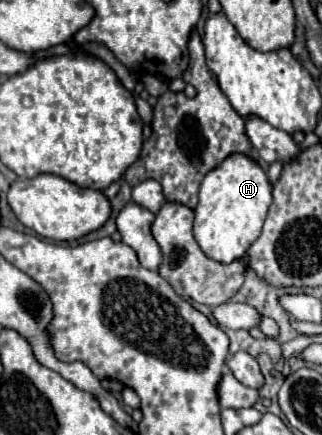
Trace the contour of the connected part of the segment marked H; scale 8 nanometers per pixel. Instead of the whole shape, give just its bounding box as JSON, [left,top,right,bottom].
[193,154,271,262]

